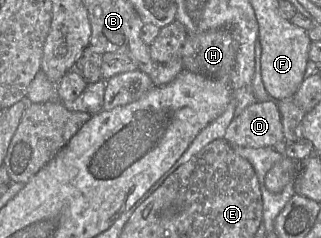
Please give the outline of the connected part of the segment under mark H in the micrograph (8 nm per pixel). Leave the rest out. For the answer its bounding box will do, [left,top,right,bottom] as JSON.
[149,21,238,82]

